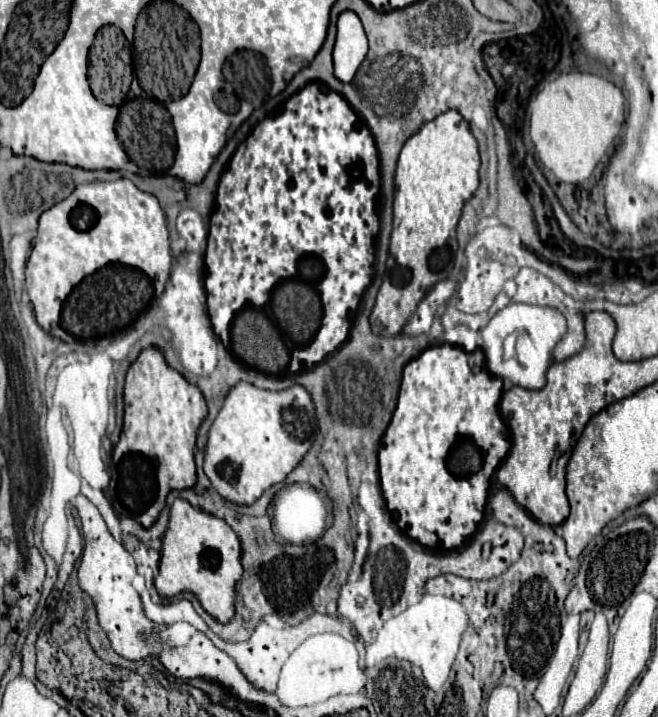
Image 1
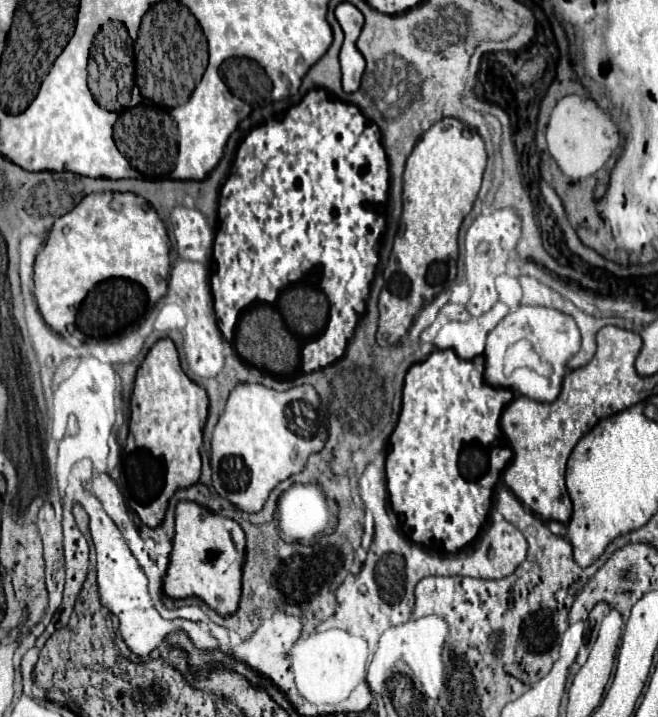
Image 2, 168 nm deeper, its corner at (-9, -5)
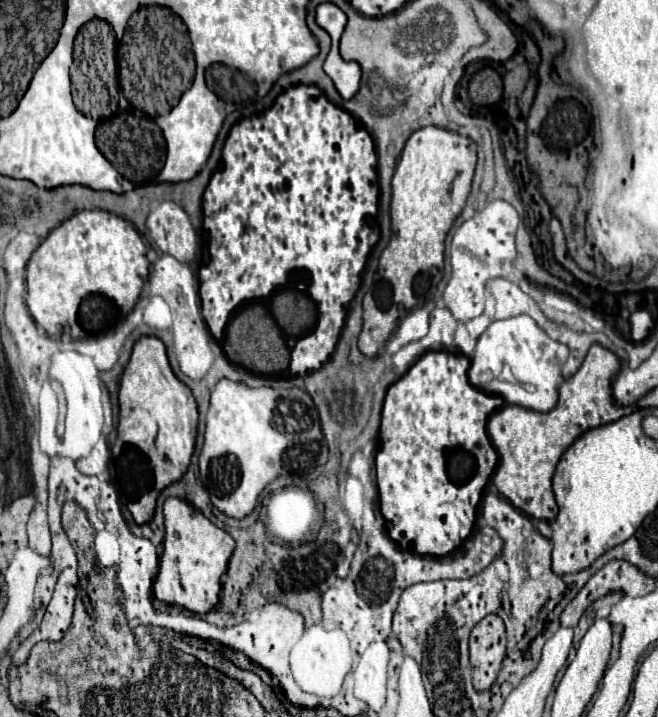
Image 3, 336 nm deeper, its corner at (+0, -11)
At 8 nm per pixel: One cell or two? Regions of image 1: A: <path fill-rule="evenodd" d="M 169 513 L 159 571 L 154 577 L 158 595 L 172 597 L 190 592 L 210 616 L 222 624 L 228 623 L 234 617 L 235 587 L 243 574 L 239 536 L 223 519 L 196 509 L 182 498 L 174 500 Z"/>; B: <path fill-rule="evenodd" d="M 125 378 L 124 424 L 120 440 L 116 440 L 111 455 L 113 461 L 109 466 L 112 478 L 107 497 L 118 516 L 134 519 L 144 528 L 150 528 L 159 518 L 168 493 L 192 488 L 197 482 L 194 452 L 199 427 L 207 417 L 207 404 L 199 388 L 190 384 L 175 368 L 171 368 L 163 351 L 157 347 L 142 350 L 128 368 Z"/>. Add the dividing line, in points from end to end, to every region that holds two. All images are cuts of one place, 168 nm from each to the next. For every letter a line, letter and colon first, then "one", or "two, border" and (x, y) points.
A: one
B: one

